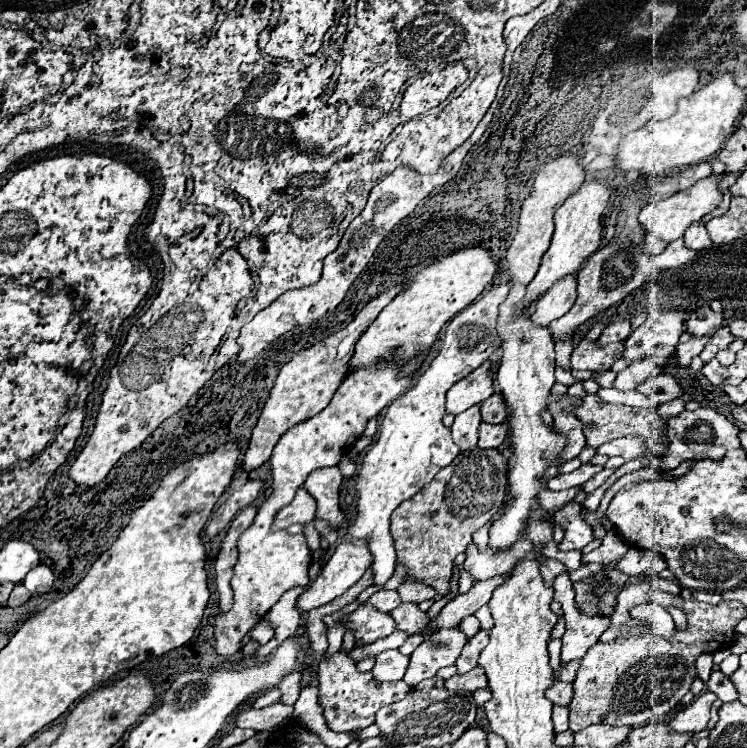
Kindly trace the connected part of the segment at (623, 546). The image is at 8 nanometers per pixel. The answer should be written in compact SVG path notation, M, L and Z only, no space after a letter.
M610 530L610 532L604 536L604 542L602 542L596 550L592 550L592 552L588 552L588 554L582 554L581 561L582 563L600 562L600 564L618 562L618 560L626 554L628 548L630 548L630 546L624 542L624 538L622 538L620 534L616 534L616 530Z

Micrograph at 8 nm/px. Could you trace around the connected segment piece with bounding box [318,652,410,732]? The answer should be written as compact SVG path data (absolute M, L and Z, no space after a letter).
M336 652L334 656L330 656L330 660L320 660L318 682L320 682L318 698L324 708L324 718L330 730L336 730L336 732L370 726L374 722L374 714L378 708L402 700L410 690L410 686L404 680L378 682L372 678L372 674L360 674L356 670L356 662L350 660L346 652Z

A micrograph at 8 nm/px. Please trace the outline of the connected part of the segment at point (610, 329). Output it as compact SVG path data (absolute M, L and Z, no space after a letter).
M616 320L616 322L610 322L602 334L600 334L600 346L606 346L610 342L618 342L618 340L626 340L628 334L632 332L632 324L630 320Z

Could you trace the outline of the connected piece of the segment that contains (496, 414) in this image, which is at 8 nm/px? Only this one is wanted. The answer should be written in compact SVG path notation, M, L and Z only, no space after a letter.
M494 392L488 400L484 400L480 404L480 414L482 414L482 422L502 424L506 420L506 406L504 406L502 394Z

